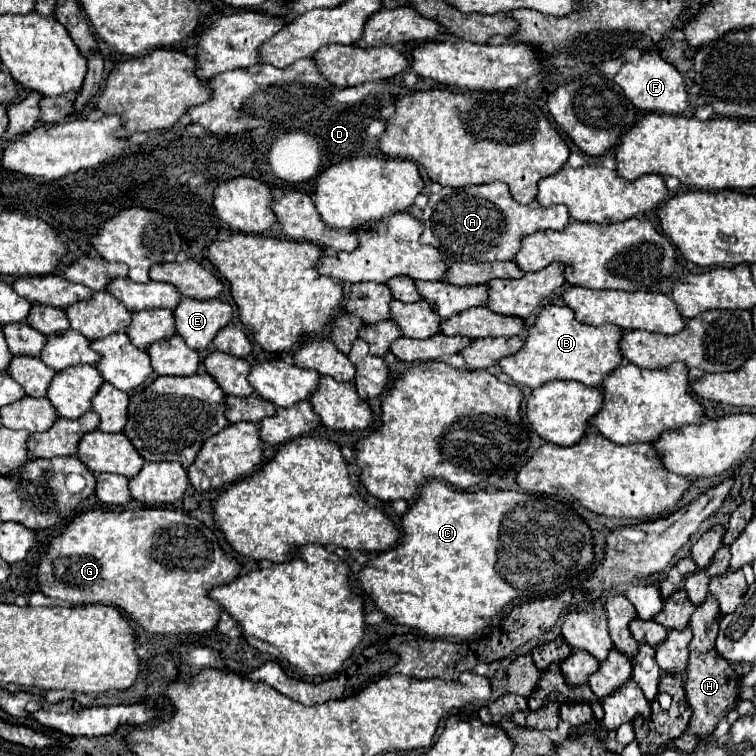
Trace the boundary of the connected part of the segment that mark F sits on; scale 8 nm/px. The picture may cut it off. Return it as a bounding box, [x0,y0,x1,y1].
[615,54,689,114]

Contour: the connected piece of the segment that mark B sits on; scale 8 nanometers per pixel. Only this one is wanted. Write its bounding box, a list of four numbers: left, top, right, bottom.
[499,304,621,388]

